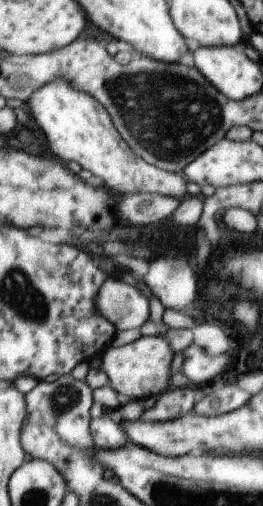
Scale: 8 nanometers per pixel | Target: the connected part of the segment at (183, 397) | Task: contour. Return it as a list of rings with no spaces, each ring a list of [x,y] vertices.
[[[185,384],[168,390],[166,394],[160,394],[154,406],[150,410],[145,410],[139,419],[146,420],[146,422],[178,420],[194,409],[198,401],[195,398],[196,393]]]

